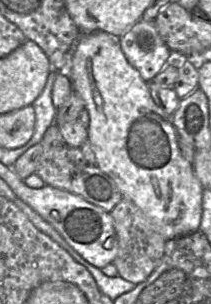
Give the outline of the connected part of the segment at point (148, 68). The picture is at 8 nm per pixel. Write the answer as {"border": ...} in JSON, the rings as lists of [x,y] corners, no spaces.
{"border":[[[141,19],[120,37],[120,46],[129,64],[150,83],[170,62],[176,61],[160,37],[154,22]]]}

